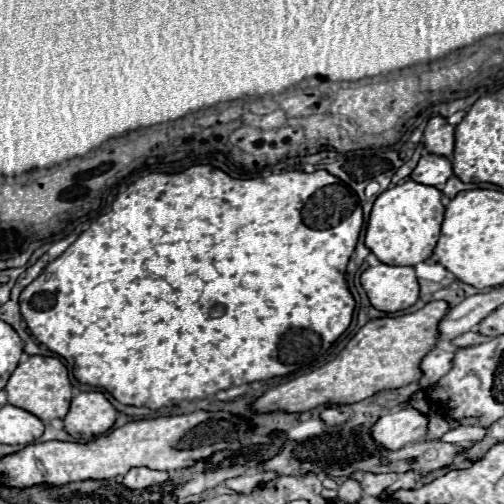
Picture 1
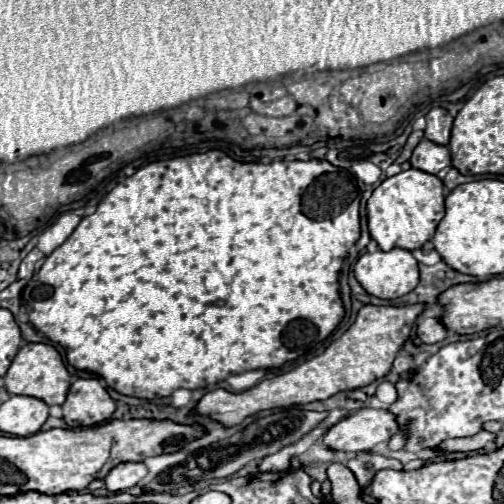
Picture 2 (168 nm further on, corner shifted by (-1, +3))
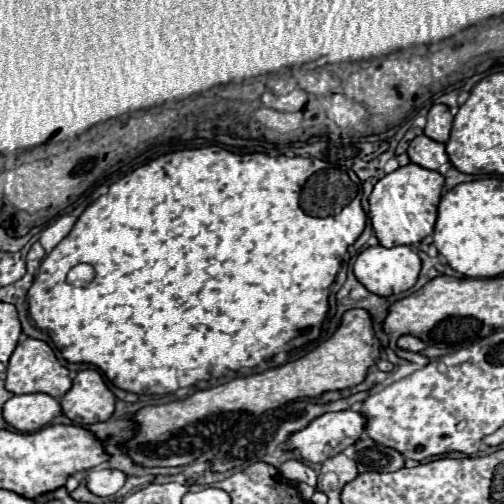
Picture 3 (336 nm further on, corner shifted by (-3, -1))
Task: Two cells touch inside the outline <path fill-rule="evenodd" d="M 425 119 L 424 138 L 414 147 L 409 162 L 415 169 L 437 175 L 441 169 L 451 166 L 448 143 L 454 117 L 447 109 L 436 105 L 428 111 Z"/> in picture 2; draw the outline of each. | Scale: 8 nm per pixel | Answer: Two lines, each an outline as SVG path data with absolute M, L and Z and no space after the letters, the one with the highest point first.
M436 105L428 111L425 119L427 125L423 130L424 138L438 145L448 146L454 117L447 109Z
M423 138L413 150L409 162L415 169L437 175L441 169L451 166L450 151L446 145Z

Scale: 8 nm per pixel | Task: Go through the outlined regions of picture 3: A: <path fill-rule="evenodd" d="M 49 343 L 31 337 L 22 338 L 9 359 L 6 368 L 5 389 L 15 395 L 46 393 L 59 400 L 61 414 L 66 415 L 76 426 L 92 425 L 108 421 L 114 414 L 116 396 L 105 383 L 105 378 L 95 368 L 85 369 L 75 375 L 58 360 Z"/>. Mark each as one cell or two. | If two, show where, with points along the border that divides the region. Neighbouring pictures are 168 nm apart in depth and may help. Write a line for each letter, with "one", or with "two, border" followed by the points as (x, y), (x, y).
A: two, border (72, 375), (71, 386), (58, 399)

